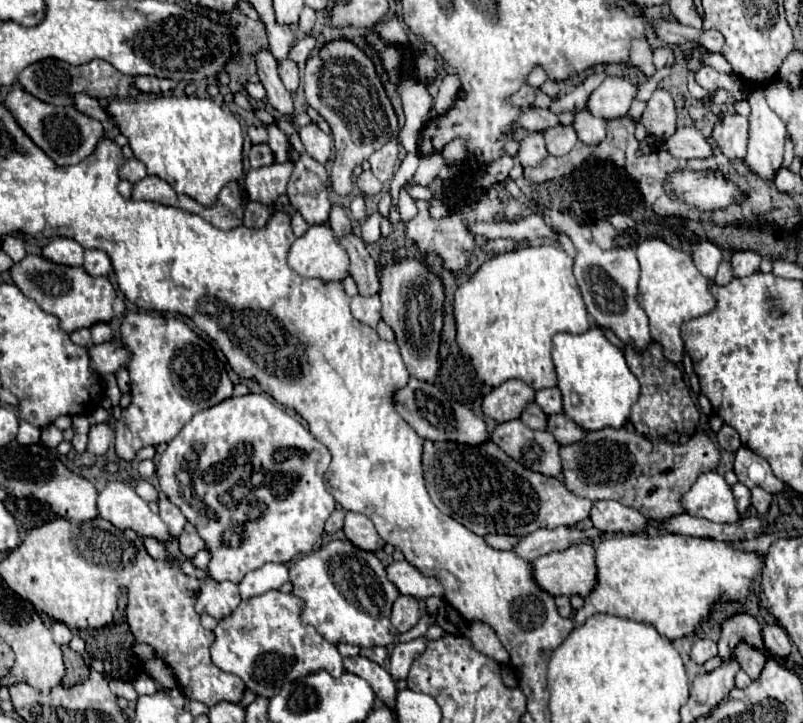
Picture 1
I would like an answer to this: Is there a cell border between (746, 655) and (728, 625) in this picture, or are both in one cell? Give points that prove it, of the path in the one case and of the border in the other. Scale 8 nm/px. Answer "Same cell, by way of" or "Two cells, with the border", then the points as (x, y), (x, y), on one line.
Two cells, with the border (733, 656), (733, 648), (741, 640), (744, 640), (753, 648), (763, 652), (768, 659)

